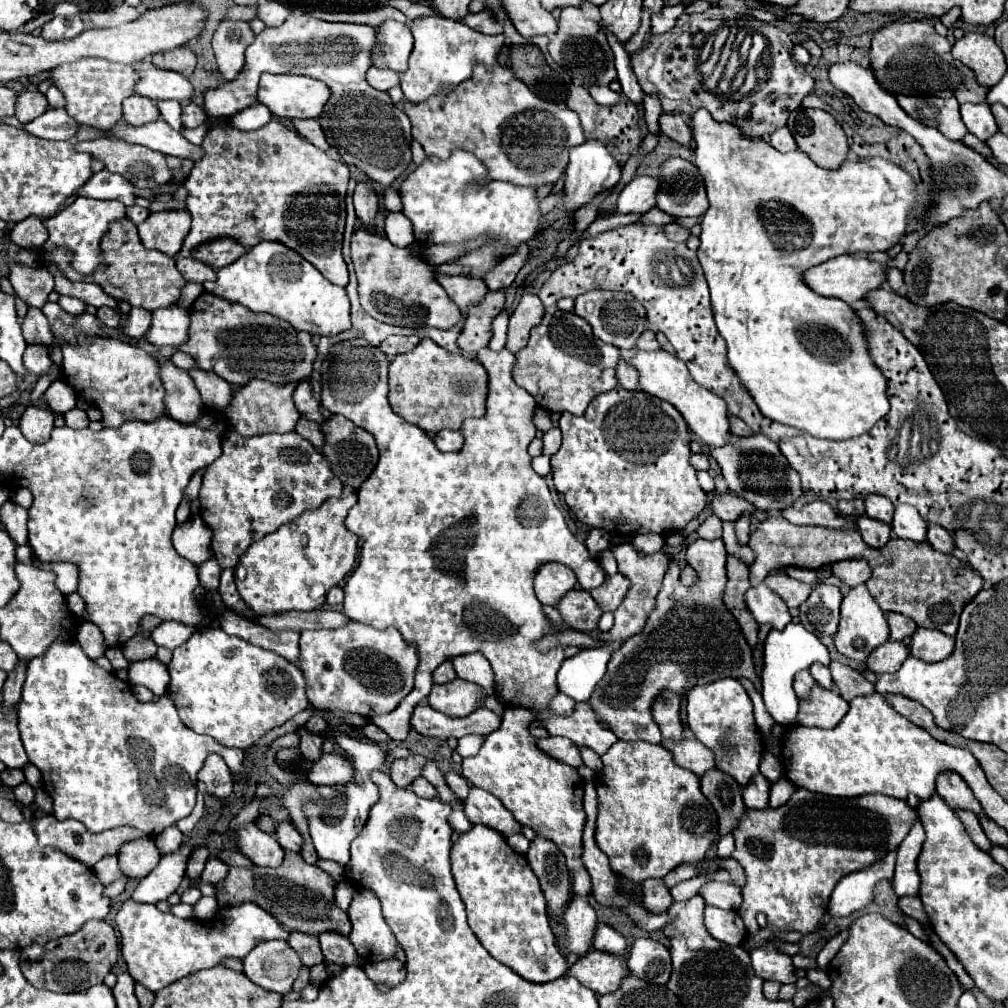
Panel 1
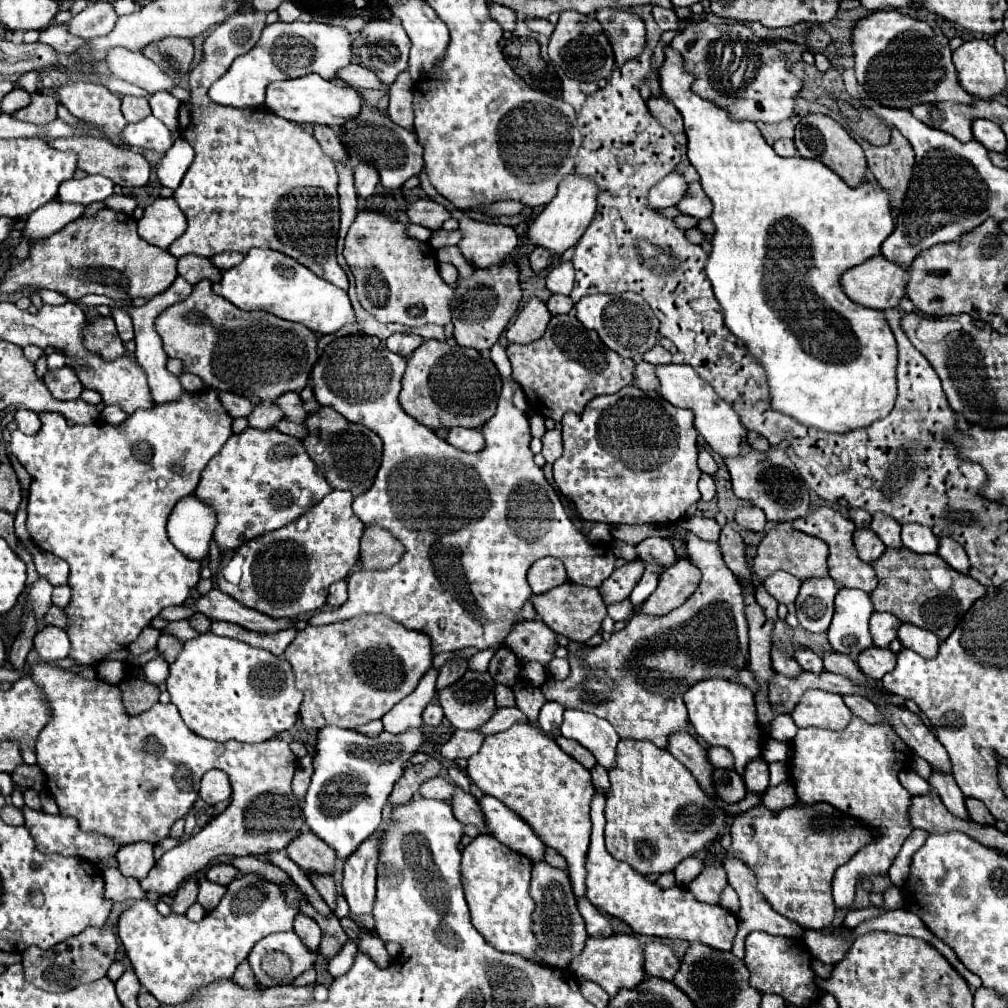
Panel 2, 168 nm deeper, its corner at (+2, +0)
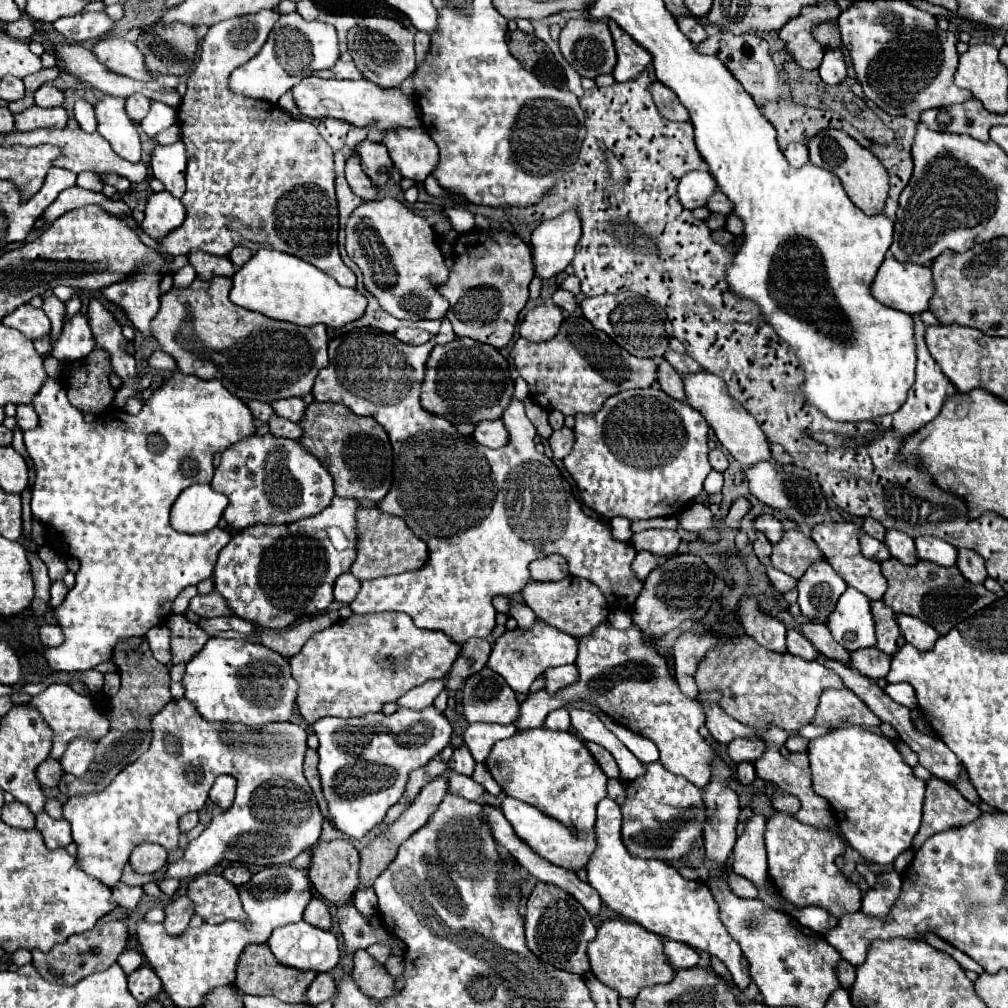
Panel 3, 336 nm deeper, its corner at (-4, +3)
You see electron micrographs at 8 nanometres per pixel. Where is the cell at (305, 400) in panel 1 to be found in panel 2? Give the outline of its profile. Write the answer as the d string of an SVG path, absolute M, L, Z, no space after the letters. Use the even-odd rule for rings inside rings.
M285 392L283 396L279 396L279 398L275 400L275 404L283 410L285 418L289 418L289 420L293 420L293 422L299 422L299 424L305 422L307 412L303 410L303 400L299 398L297 392Z

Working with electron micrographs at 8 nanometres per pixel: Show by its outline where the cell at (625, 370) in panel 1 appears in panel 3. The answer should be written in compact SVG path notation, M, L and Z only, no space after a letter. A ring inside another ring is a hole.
M667 361L659 363L659 387L677 401L687 401L685 389L683 389L683 375L679 375Z

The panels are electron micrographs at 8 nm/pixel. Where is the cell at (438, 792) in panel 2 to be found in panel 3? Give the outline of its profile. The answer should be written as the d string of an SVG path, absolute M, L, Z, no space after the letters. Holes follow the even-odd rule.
M455 771L449 773L449 793L455 793L455 795L461 795L465 799L471 799L471 801L479 801L481 795L485 793L485 787L475 783L473 777L467 777L467 775L459 775Z

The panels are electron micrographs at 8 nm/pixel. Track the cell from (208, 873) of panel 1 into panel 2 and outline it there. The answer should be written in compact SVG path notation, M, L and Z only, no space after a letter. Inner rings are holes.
M213 864L213 866L207 870L205 878L211 880L211 882L217 882L217 884L227 886L227 884L231 884L231 880L233 880L237 874L239 874L239 870L233 868L231 864Z

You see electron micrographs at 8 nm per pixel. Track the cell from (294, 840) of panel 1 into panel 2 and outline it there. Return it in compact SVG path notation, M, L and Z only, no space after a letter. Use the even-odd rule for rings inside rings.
M307 828L289 842L285 852L305 872L313 870L319 874L333 874L335 870L337 856L333 854L333 848L329 848L323 840L317 840L317 836L313 836L313 832L309 832Z

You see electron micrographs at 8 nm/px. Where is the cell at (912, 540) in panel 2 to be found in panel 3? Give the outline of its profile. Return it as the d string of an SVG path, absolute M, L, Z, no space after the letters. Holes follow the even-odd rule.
M919 537L915 545L917 555L923 561L931 561L939 567L953 567L957 563L957 549L947 545L947 541L939 541L937 537Z

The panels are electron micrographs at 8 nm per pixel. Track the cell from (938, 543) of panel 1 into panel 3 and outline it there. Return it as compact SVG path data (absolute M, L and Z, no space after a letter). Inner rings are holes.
M961 549L959 551L959 561L957 561L959 571L963 573L963 577L967 577L971 583L983 583L987 579L987 571L985 571L985 561L969 549Z

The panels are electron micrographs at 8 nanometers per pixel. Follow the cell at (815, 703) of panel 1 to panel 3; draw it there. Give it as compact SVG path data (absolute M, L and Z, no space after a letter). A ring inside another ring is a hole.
M841 687L841 689L827 689L821 695L821 703L817 707L813 725L823 725L827 729L839 729L851 725L879 727L881 721L851 689Z

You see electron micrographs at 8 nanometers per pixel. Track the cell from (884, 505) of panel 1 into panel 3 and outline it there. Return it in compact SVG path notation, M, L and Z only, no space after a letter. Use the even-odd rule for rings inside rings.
M887 531L885 545L889 547L889 553L893 559L901 561L903 565L917 565L919 557L915 553L915 543L911 537L899 531Z

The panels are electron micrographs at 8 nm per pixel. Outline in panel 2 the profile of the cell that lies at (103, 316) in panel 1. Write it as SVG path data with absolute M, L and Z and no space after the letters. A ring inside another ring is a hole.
M98 316L88 321L83 328L83 345L91 352L101 354L105 360L113 360L125 354L125 346L117 336L117 328L113 318Z

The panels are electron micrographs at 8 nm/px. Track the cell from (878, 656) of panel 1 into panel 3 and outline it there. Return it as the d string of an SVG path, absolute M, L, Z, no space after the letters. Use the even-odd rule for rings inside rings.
M877 647L857 649L851 653L851 667L869 679L883 679L889 671L889 663L891 657L881 653Z

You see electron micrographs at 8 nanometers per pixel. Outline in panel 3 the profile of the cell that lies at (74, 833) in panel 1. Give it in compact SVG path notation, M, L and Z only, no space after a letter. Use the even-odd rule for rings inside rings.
M47 813L37 815L37 825L35 825L45 839L45 845L49 849L57 849L57 847L67 847L71 843L71 825L69 821L61 819L51 819Z

